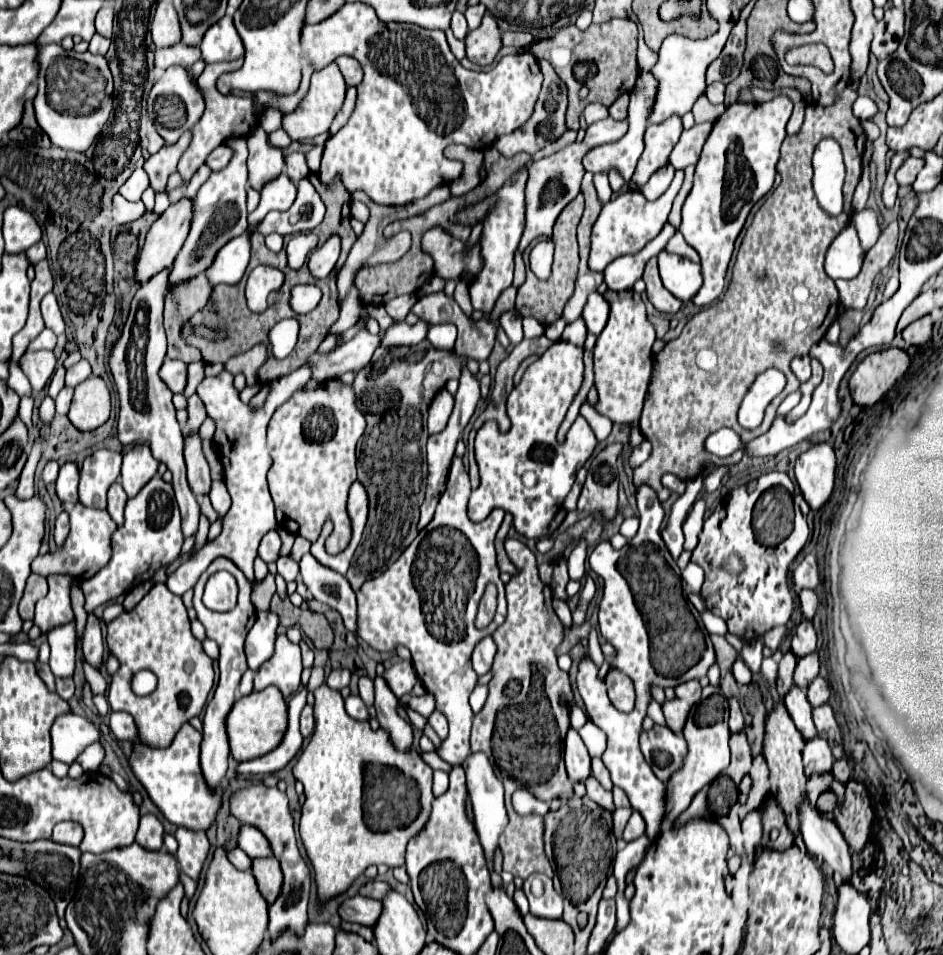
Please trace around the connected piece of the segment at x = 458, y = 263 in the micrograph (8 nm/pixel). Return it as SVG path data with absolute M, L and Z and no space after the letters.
M438 227L426 231L422 237L422 251L432 257L434 273L438 277L458 279L464 267L472 275L476 275L480 271L480 265L482 265L480 251L474 249L474 253L470 253L468 257L462 257L462 249L464 249L462 241L450 237L446 231L442 231Z

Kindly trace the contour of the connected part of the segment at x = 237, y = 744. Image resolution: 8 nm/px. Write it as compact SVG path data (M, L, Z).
M266 687L264 691L252 691L250 695L240 697L226 719L230 755L240 763L256 759L276 749L286 731L286 701L276 687Z

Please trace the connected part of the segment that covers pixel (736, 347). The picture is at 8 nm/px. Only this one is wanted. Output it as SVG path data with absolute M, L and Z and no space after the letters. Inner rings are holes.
M846 87L830 107L812 107L812 105L806 107L806 119L804 119L800 133L794 135L794 137L786 137L784 143L782 143L782 157L780 157L780 163L778 163L778 173L782 175L782 183L778 185L778 189L772 191L770 199L766 199L766 203L754 215L754 221L752 221L750 229L746 231L744 241L740 245L740 251L736 255L736 263L732 267L732 281L728 285L728 291L724 293L724 299L718 299L710 307L704 307L700 313L696 313L684 325L680 337L668 341L662 347L662 351L654 355L652 379L650 379L648 395L646 395L644 409L642 409L642 415L640 415L640 431L652 443L652 455L650 455L648 461L644 461L634 471L634 485L636 487L638 485L652 487L660 502L666 501L671 495L671 492L661 483L664 473L674 473L682 481L688 481L688 479L694 479L702 471L706 461L712 461L714 465L736 465L740 461L742 453L734 453L732 457L726 457L726 459L710 455L704 449L706 437L710 433L722 429L722 427L734 429L742 437L744 443L762 435L762 433L766 433L770 429L774 417L776 417L778 405L784 401L784 397L788 393L792 393L800 387L798 379L790 371L790 359L796 357L796 355L808 355L810 347L824 337L826 329L838 317L838 289L836 289L834 281L824 271L824 257L826 257L830 243L838 237L838 233L852 219L852 195L854 195L854 189L856 189L856 183L858 183L858 173L862 173L862 151L864 151L866 135L864 135L860 121L852 115L852 103L854 103L856 97L858 97L858 93L852 91L850 87ZM824 137L834 137L840 143L842 153L844 153L844 165L846 165L844 209L836 217L828 215L818 205L818 199L816 199L814 189L812 189L812 153L814 153L814 147ZM702 347L710 347L718 353L718 365L714 369L714 373L718 373L718 377L720 377L718 385L712 385L708 381L710 373L702 371L694 361L696 353ZM768 367L782 371L786 375L788 383L786 383L784 391L766 409L766 417L764 417L762 425L754 431L742 429L738 425L738 419L736 419L738 407L740 407L746 391L750 389L752 381L760 373L764 373Z

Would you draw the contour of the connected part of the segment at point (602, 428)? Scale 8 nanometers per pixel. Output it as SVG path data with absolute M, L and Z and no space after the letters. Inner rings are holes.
M588 401L582 403L580 415L590 423L590 427L592 427L592 431L596 433L596 439L598 439L600 443L610 435L610 431L612 431L612 421L608 421L604 415L596 413L594 407L592 407Z

